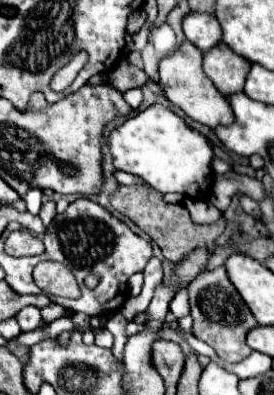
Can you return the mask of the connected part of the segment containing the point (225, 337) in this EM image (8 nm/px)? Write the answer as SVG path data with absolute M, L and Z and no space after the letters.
M225 267L205 271L189 285L189 305L193 317L193 333L205 343L209 343L223 361L239 363L251 353L251 347L247 347L245 343L245 335L251 327L257 325L257 321L227 279Z

